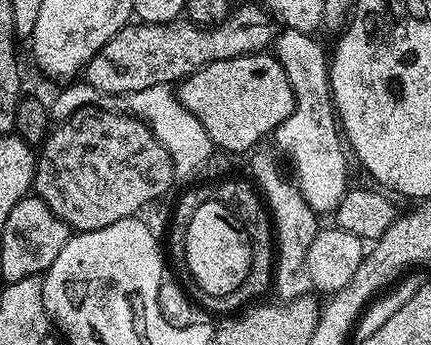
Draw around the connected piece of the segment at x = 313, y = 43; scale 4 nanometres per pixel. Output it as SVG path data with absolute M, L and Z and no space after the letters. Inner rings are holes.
M284 27L274 40L274 54L282 69L286 69L286 77L290 77L290 89L296 98L296 107L290 117L286 117L286 121L276 127L274 140L277 149L292 162L291 174L306 205L310 205L310 209L317 213L332 213L350 187L349 156L332 105L332 90L328 80L330 55L327 50L324 52L323 45L316 37L306 31Z

